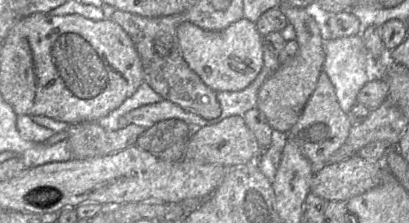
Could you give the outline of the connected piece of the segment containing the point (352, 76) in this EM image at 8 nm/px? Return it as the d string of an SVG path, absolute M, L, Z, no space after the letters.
M360 35L326 40L323 42L325 61L323 72L327 74L334 88L341 109L347 114L357 102L362 87L374 78L385 79L385 59L373 58L366 50Z

